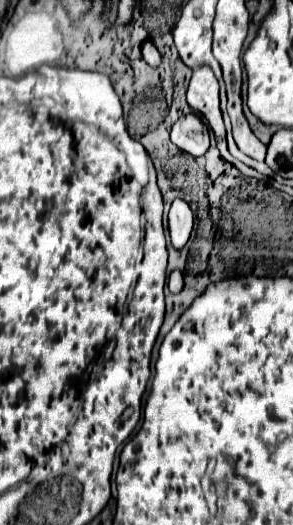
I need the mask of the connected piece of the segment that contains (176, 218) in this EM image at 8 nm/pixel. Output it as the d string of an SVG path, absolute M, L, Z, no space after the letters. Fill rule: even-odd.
M173 200L171 204L171 210L169 210L169 238L171 238L171 244L181 250L191 232L193 232L193 212L189 208L189 204L185 200Z

